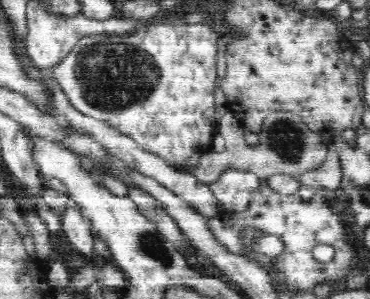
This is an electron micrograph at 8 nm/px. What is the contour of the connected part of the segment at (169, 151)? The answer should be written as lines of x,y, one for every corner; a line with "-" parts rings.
205,22
175,26
152,24
133,33
96,34
80,39
74,48
56,64
52,78
60,84
71,105
96,120
107,122
112,128
129,136
142,150
155,154
181,168
196,152
211,151
216,120
215,88
222,71
221,48
224,37

